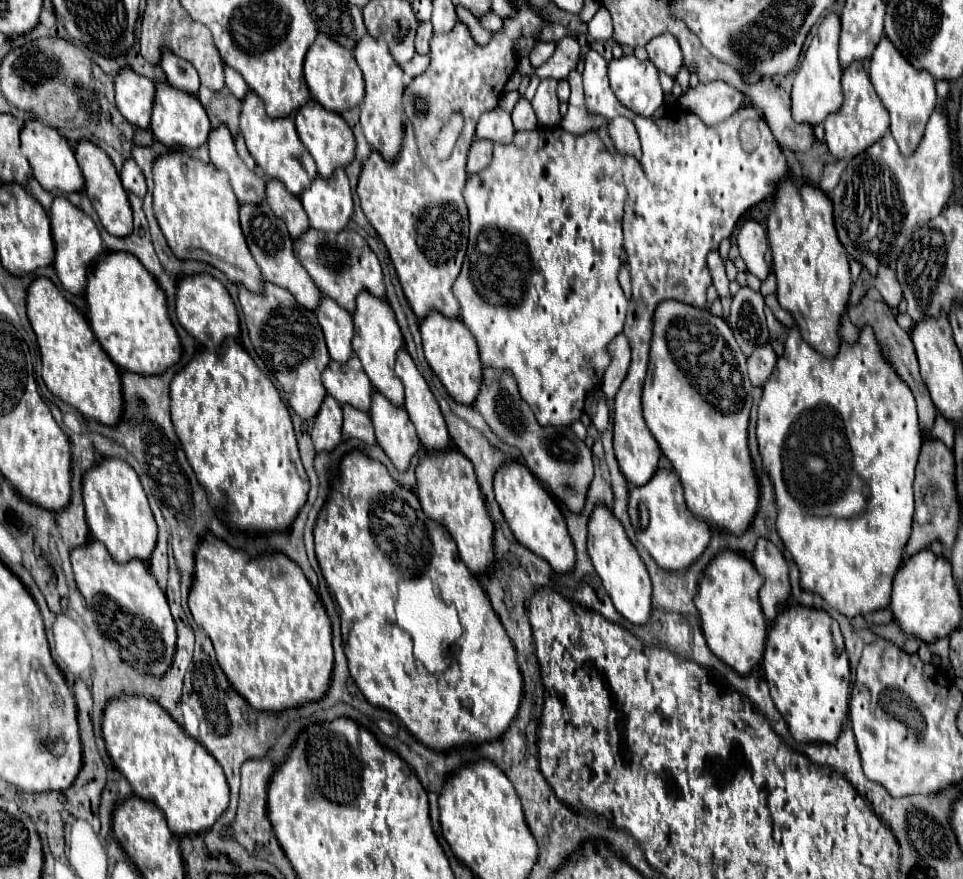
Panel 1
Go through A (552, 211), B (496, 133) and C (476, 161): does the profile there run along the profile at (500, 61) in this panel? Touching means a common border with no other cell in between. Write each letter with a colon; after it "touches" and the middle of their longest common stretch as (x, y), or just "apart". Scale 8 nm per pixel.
A: touches (466, 247)
B: touches (479, 117)
C: touches (467, 154)

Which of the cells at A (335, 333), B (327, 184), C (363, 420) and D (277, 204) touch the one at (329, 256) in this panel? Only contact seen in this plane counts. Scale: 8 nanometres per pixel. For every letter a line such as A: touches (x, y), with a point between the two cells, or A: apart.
A: touches (338, 304)
B: touches (325, 231)
C: apart
D: touches (302, 234)

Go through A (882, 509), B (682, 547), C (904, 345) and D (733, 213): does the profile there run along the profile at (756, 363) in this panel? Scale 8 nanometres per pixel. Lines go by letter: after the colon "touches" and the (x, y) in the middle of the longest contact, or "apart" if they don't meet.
A: touches (771, 373)
B: apart
C: apart
D: apart

